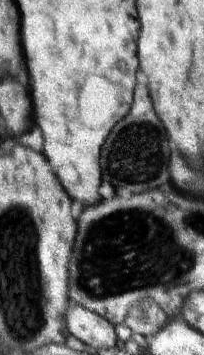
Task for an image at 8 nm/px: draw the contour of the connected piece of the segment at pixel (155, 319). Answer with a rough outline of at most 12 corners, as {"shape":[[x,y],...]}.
{"shape":[[138,301],[123,324],[148,339],[168,317],[156,301]]}

